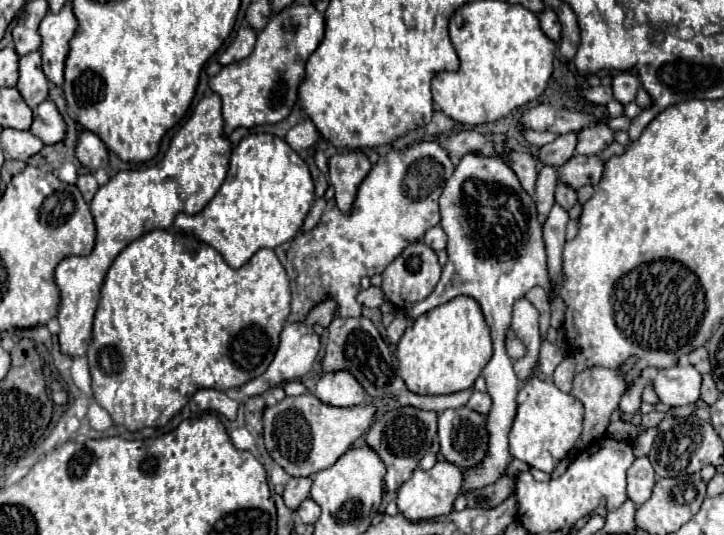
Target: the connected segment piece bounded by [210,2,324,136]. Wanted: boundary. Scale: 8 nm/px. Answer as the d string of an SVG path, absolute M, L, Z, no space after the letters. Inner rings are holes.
M296 2L288 8L284 8L280 14L274 14L270 18L270 22L266 24L266 28L258 34L258 40L256 40L252 54L240 62L232 62L232 64L224 66L220 70L220 74L216 74L210 80L210 88L216 94L220 94L220 98L222 98L224 132L230 136L234 132L234 128L240 128L240 126L252 128L258 124L274 124L274 122L284 120L298 100L298 84L304 76L306 60L318 48L322 38L324 38L324 14L318 12L314 4Z

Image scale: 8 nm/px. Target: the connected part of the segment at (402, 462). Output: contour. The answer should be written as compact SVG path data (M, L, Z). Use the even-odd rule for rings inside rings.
M406 406L406 408L388 410L370 426L366 434L366 444L372 450L376 450L386 464L386 476L384 476L386 490L398 490L412 476L422 456L430 452L430 446L436 438L436 422L438 422L436 412L426 412Z

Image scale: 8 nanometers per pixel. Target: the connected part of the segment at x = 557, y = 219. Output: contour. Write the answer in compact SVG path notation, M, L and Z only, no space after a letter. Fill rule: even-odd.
M554 204L542 228L546 254L548 254L548 274L552 280L560 280L560 272L562 272L562 248L566 242L564 240L566 224L568 224L568 212L560 208L560 204Z

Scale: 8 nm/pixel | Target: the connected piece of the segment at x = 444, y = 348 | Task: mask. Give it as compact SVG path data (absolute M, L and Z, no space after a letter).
M458 296L422 314L398 342L400 376L416 394L454 394L472 388L488 360L492 358L490 328L484 322L478 302Z

